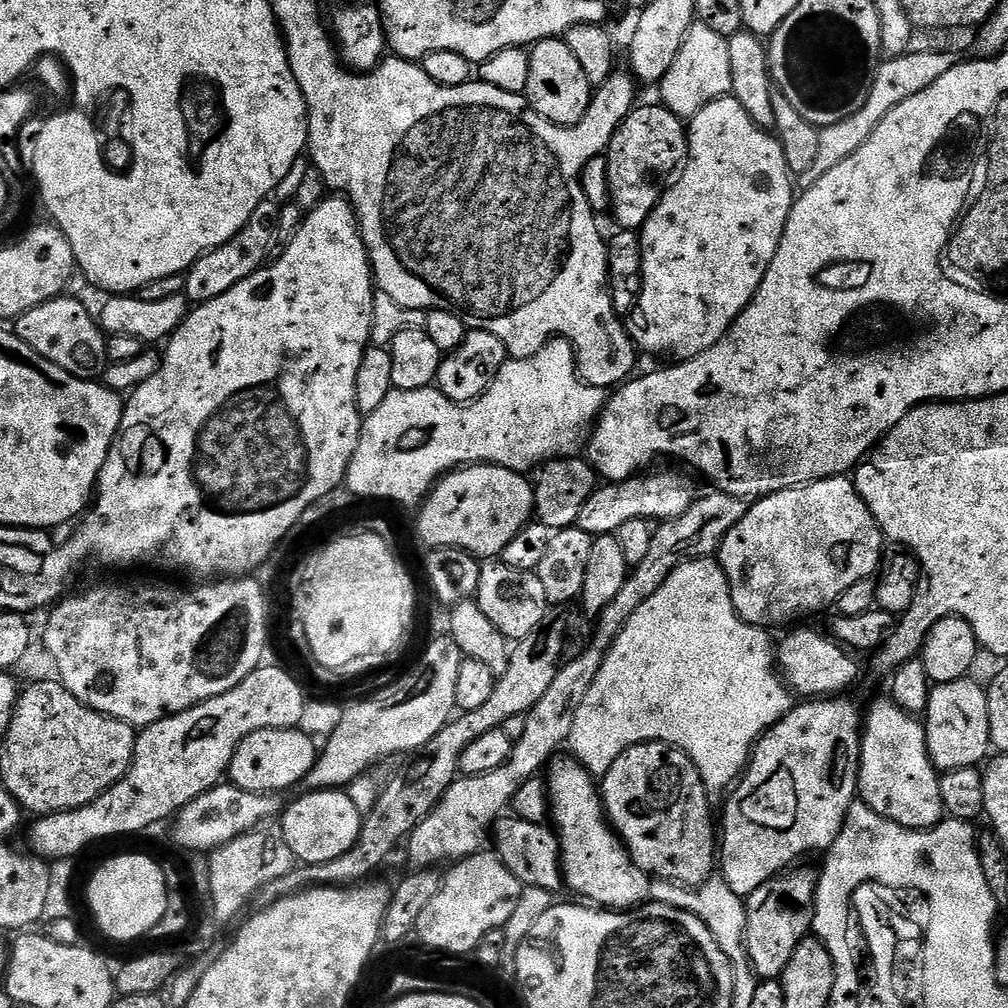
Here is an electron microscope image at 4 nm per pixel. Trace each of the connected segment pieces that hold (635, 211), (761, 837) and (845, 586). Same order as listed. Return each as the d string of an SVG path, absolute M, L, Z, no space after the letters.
M656 104L633 108L608 144L606 159L610 212L616 215L619 227L624 230L644 227L648 216L666 191L664 179L668 175L671 177L683 165L688 154L685 121L674 115L669 108Z
M812 698L807 702L802 702L793 707L788 713L773 724L763 736L756 742L752 754L748 758L748 767L740 774L739 780L732 785L727 793L728 801L724 804L724 817L718 820L718 868L722 871L722 879L730 886L730 890L736 896L747 898L751 892L758 890L758 886L762 886L767 880L774 876L781 875L785 870L791 869L793 865L803 856L808 856L811 852L827 853L832 847L832 843L838 838L838 834L842 830L844 820L848 817L848 811L852 809L852 805L858 796L858 783L860 781L860 738L862 735L862 712L856 709L856 704L852 700L844 700L848 698Z
M845 475L831 476L830 478L826 478L825 480L816 480L812 484L798 484L795 488L787 488L786 490L782 490L781 492L775 492L774 494L770 494L769 496L761 496L760 499L755 501L755 503L753 503L749 508L752 509L750 509L749 512L746 513L745 516L742 517L741 520L738 521L737 524L734 525L733 528L725 534L724 541L722 541L720 544L720 553L718 553L720 565L722 566L722 570L726 574L726 578L728 579L728 585L730 586L730 598L734 602L734 610L737 614L740 615L740 617L742 617L745 624L753 624L755 628L763 628L765 630L772 630L772 627L774 627L775 624L789 623L788 625L791 625L793 622L796 622L791 622L791 620L796 620L799 618L799 616L808 616L811 614L811 612L822 611L823 608L827 606L827 604L834 603L835 600L843 594L843 592L848 592L851 590L852 587L855 586L855 584L862 583L863 580L867 578L867 576L869 576L869 578L872 578L877 575L882 559L882 553L885 551L886 548L886 540L880 531L880 527L878 527L878 525L876 525L876 523L874 522L874 518L870 514L870 510L866 506L866 502L862 502L862 498L858 493L856 493L855 483L853 483L853 481L851 479L848 479Z

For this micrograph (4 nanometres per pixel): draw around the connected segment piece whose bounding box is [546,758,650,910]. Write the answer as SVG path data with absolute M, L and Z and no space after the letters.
M575 758L560 759L553 759L547 765L546 791L550 805L550 820L553 820L551 823L554 825L556 838L560 841L560 866L563 883L566 888L568 884L569 890L576 895L573 897L579 898L589 905L599 906L604 910L635 909L632 908L635 904L640 904L644 899L646 901L649 899L650 877L632 861L627 849L620 843L619 836L613 832L607 816L604 815L602 796L592 773L582 767L580 761Z

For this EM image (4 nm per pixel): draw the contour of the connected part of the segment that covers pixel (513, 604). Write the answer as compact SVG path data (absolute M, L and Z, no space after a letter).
M502 562L481 563L474 600L480 605L482 614L486 614L490 622L494 622L496 629L509 642L519 642L531 637L545 623L544 615L550 611L546 590L542 590L542 582L538 582L535 572L518 572L507 568Z

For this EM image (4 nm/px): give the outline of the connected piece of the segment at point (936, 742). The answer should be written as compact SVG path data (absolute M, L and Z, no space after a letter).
M972 678L935 685L928 694L927 716L928 720L925 719L923 725L928 756L941 773L956 772L959 768L976 768L979 760L983 761L989 755L988 694Z

